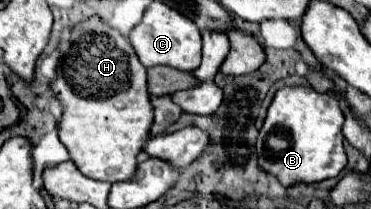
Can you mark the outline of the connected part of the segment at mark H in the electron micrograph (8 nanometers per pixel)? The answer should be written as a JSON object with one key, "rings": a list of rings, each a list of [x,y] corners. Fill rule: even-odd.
{"rings":[[[90,17],[66,31],[58,51],[58,73],[50,89],[62,105],[60,141],[86,177],[108,183],[126,181],[138,165],[138,153],[148,139],[154,117],[146,89],[146,67],[138,61],[130,41],[100,17]]]}

